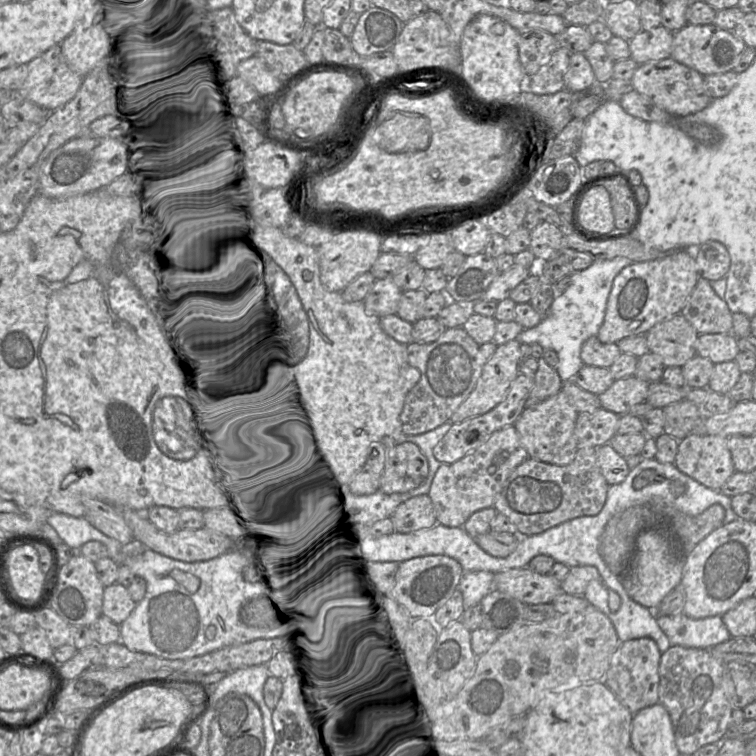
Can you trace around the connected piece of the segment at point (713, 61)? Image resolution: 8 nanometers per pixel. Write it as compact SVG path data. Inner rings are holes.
M687 24L674 32L670 57L702 75L721 74L733 69L745 47L733 31L721 29L714 24Z

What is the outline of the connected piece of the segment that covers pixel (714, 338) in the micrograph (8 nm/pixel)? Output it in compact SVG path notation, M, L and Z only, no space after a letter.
M732 333L701 334L696 341L696 352L714 364L732 361L740 352L738 338Z

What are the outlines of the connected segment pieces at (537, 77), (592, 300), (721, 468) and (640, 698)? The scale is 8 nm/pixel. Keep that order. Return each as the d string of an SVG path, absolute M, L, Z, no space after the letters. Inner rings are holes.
M557 47L534 75L527 76L526 90L543 95L564 89L564 75L569 66L570 54L568 49Z
M626 257L594 261L588 268L570 274L570 284L559 296L554 297L548 313L534 327L522 329L516 337L519 344L538 344L551 349L558 356L555 374L560 383L570 382L584 365L580 357L582 344L596 336L603 323L607 299L615 276L633 263Z
M691 433L678 443L674 465L701 485L720 490L736 472L728 438Z
M639 638L621 642L611 655L601 683L617 701L632 714L658 703L658 667L661 653L650 638Z

